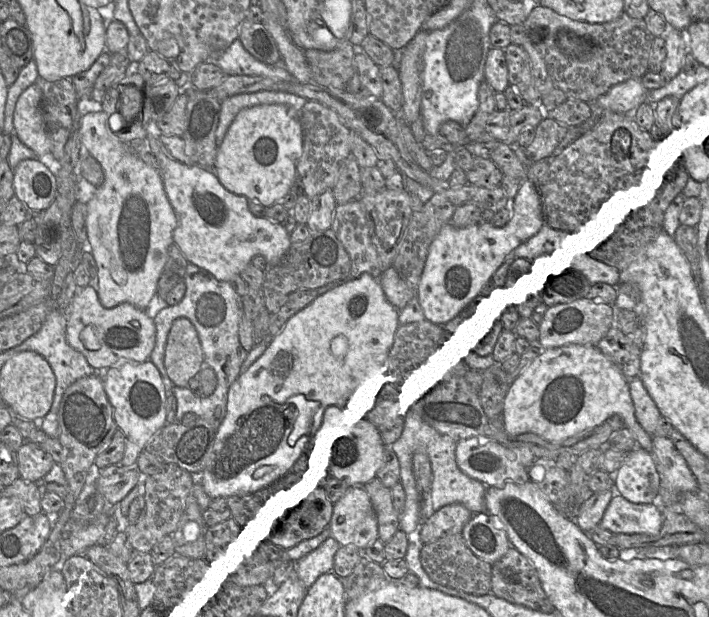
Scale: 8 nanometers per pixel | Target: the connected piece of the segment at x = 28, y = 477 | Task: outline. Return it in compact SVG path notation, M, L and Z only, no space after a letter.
M27 442L22 444L17 454L19 478L28 482L43 483L55 463L43 449Z

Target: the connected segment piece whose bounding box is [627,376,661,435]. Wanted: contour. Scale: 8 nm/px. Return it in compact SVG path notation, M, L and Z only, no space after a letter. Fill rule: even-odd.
M640 376L627 378L627 381L636 419L641 427L652 435L657 427L661 413L647 392Z

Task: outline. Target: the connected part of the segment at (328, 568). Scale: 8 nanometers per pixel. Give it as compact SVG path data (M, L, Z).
M329 535L296 562L295 576L303 587L307 588L319 576L332 572L332 560L338 546L337 541Z

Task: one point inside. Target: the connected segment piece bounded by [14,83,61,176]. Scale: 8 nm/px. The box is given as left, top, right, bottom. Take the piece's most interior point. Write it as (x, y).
(29, 126)

